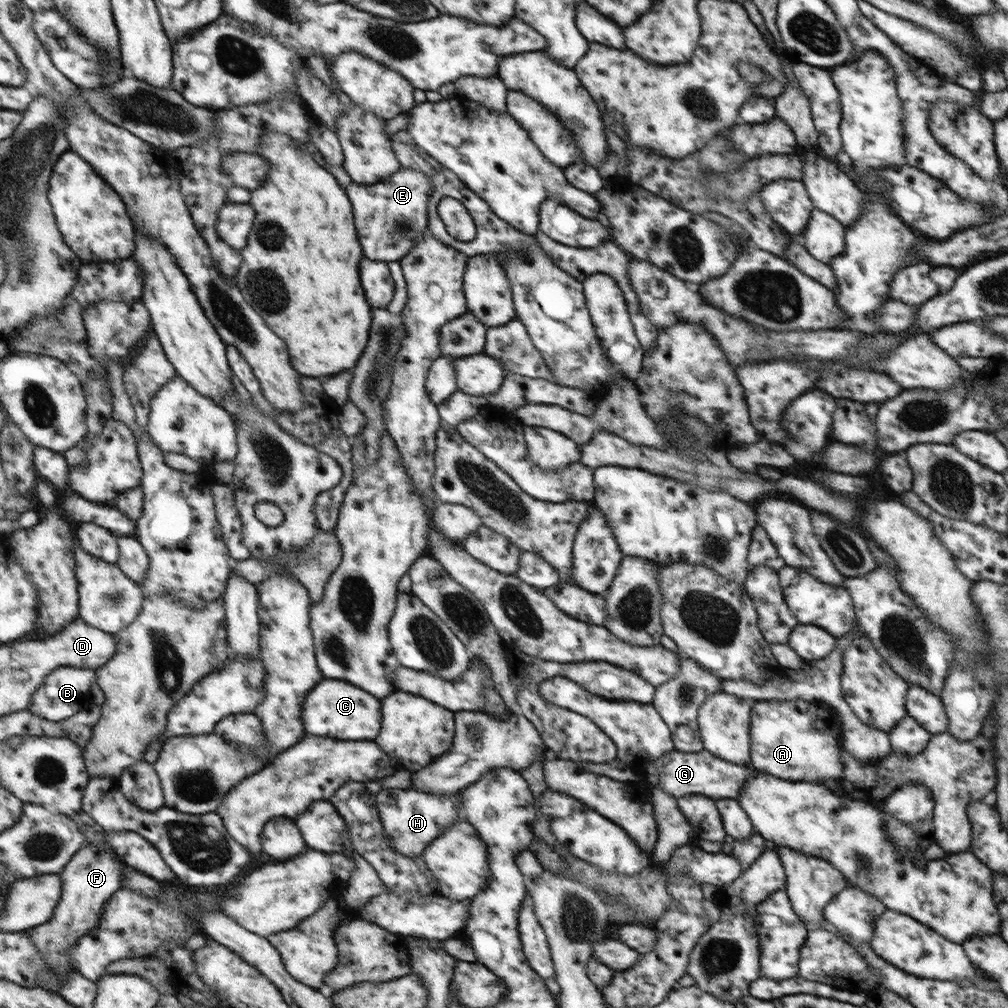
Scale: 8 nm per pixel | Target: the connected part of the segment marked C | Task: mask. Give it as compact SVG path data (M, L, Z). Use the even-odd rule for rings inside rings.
M324 679L324 684L308 696L308 734L332 736L340 740L374 740L382 726L380 700L344 680Z

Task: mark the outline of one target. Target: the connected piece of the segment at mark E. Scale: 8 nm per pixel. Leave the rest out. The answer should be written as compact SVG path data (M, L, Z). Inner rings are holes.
M402 166L400 171L380 183L361 185L353 181L346 189L355 205L362 250L370 260L400 262L415 242L429 233L427 204L433 188L423 172Z

